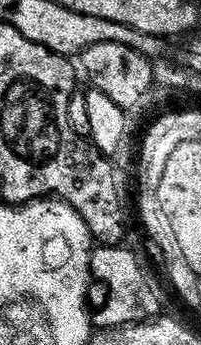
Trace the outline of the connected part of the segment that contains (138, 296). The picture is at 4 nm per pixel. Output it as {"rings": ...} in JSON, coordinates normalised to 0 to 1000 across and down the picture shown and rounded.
{"rings":[[[483,710],[443,733],[443,791],[522,829],[522,870],[488,901],[453,913],[453,936],[483,954],[612,948],[632,936],[716,936],[776,916],[801,890],[801,867],[771,835],[741,823],[721,786],[701,777],[687,730],[637,730],[607,710]]]}

